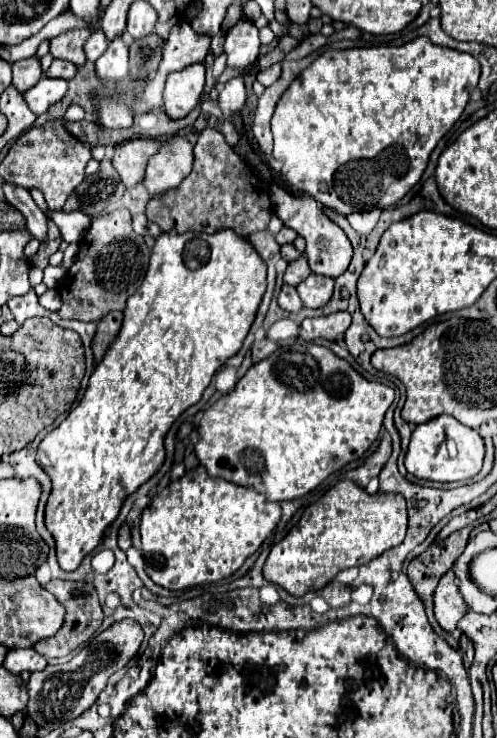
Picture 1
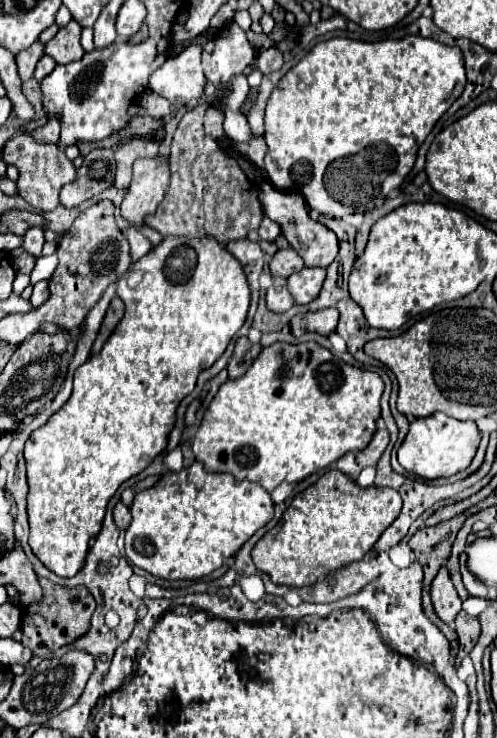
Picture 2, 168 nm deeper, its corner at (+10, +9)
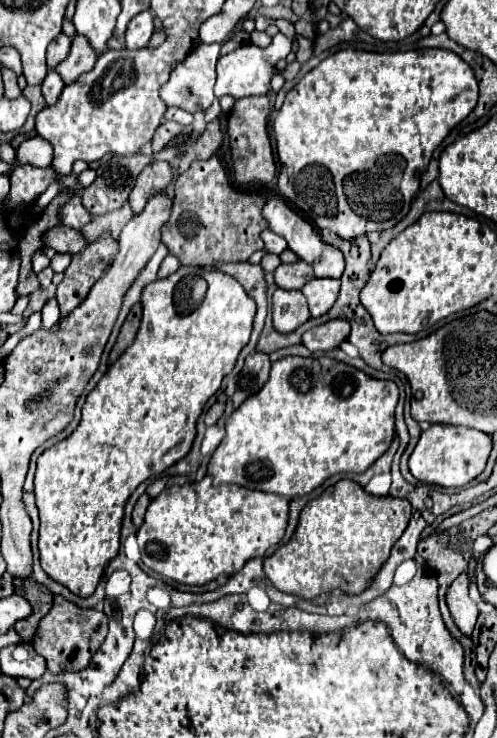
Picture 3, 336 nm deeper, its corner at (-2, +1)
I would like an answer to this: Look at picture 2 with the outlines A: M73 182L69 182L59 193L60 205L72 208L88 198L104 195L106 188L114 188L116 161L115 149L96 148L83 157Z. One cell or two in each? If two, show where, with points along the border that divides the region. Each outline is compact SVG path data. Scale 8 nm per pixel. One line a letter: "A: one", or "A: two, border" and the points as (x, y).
A: one

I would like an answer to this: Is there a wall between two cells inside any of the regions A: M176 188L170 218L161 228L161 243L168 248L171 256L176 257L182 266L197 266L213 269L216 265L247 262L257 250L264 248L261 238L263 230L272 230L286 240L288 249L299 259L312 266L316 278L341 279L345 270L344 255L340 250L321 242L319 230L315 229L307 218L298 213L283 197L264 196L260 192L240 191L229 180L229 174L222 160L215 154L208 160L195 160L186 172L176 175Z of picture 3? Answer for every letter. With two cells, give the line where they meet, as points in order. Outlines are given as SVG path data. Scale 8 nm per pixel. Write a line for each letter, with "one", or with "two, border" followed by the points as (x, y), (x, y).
A: two, border (267, 198), (261, 210), (261, 215), (266, 222), (267, 229)

